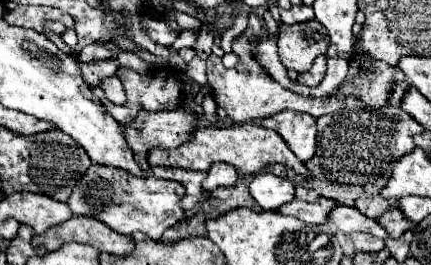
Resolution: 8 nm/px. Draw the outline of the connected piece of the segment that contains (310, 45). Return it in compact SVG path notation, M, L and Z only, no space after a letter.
M316 19L306 23L284 25L278 37L278 55L282 65L298 73L310 69L312 61L318 55L324 55L326 49L328 49L328 33Z

